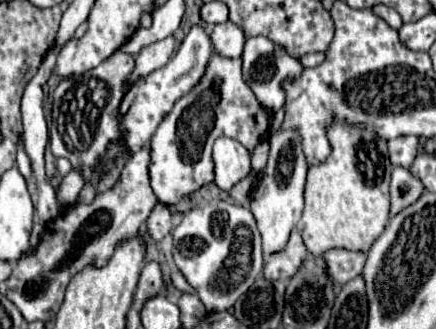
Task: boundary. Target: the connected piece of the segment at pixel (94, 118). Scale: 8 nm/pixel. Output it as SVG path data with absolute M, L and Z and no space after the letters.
M115 51L109 59L105 59L95 69L83 73L81 77L67 77L59 83L59 87L53 93L53 125L49 127L49 143L55 157L67 157L75 169L81 171L83 179L87 183L97 185L97 159L105 157L105 151L109 149L109 143L119 143L125 137L125 131L121 131L119 121L113 117L113 109L119 107L123 97L123 85L127 81L127 75L133 71L135 59L133 55L125 51Z

